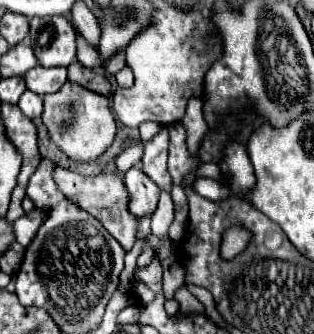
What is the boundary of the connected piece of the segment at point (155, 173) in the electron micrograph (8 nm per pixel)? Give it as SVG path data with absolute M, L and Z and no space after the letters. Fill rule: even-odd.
M160 126L158 134L144 142L144 156L142 156L142 170L152 182L156 182L162 190L170 192L172 180L166 170L166 158L168 158L168 144L170 144L170 134L166 126Z

